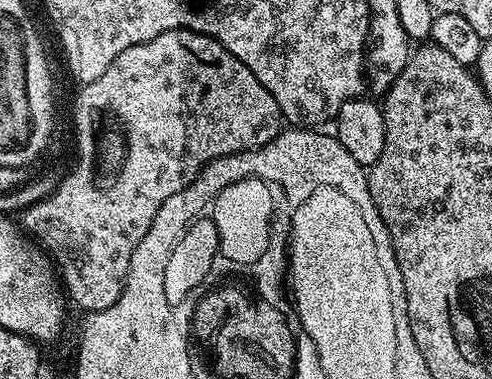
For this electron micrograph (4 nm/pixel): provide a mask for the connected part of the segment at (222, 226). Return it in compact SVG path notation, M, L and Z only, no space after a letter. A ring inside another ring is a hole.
M246 178L224 188L217 195L218 208L210 208L215 223L219 255L234 266L259 263L269 251L270 220L274 208L271 185L263 178Z

